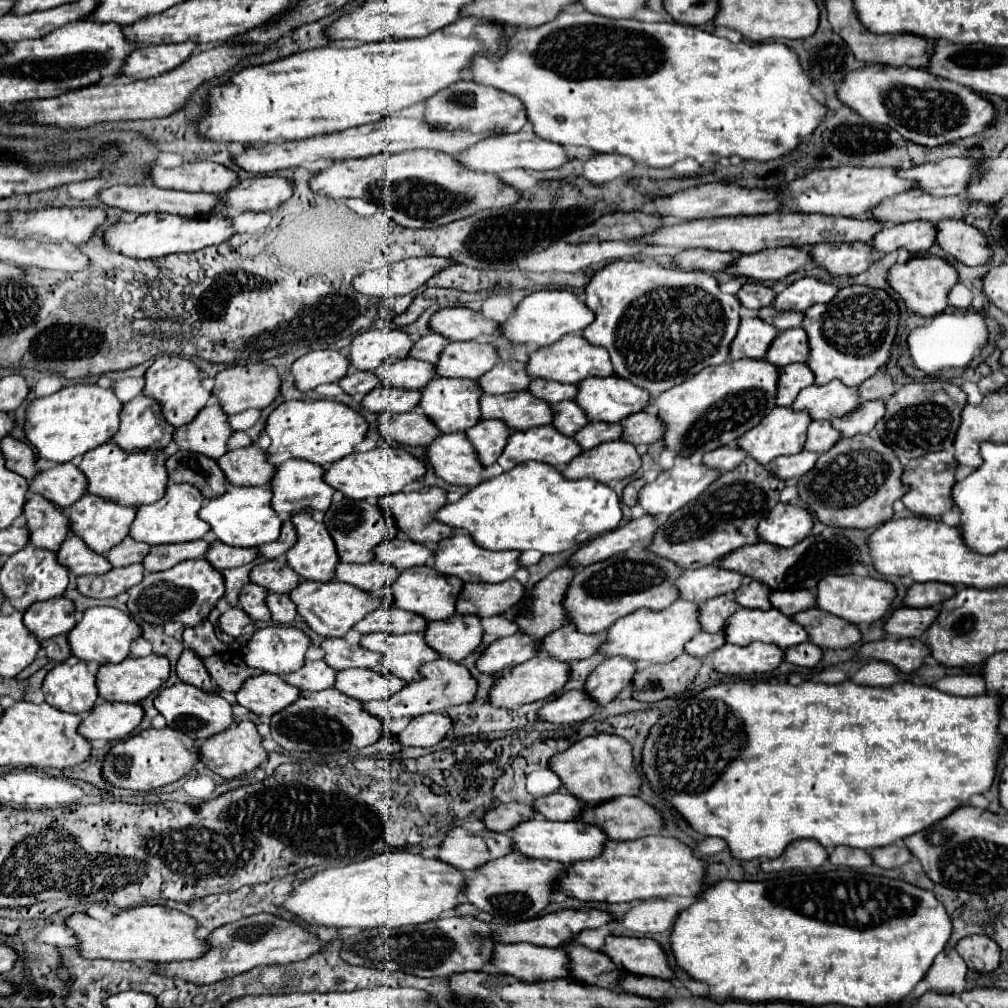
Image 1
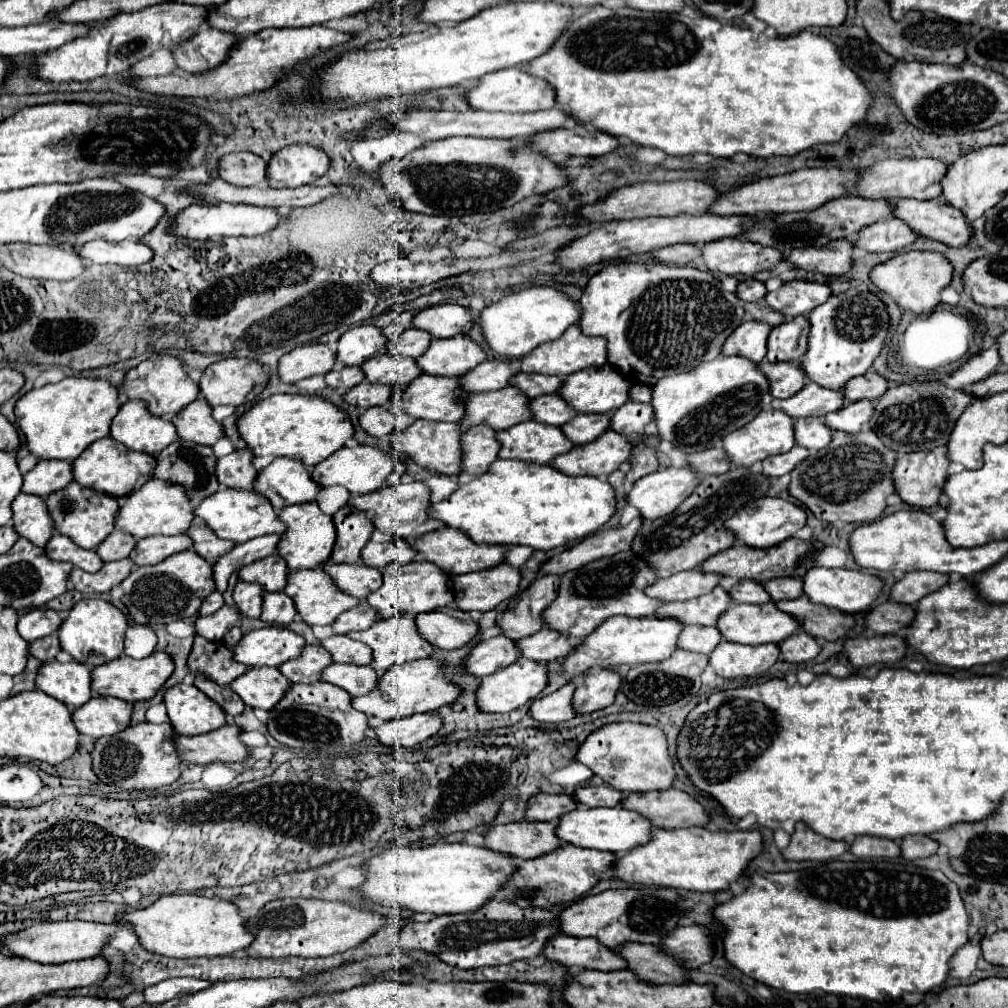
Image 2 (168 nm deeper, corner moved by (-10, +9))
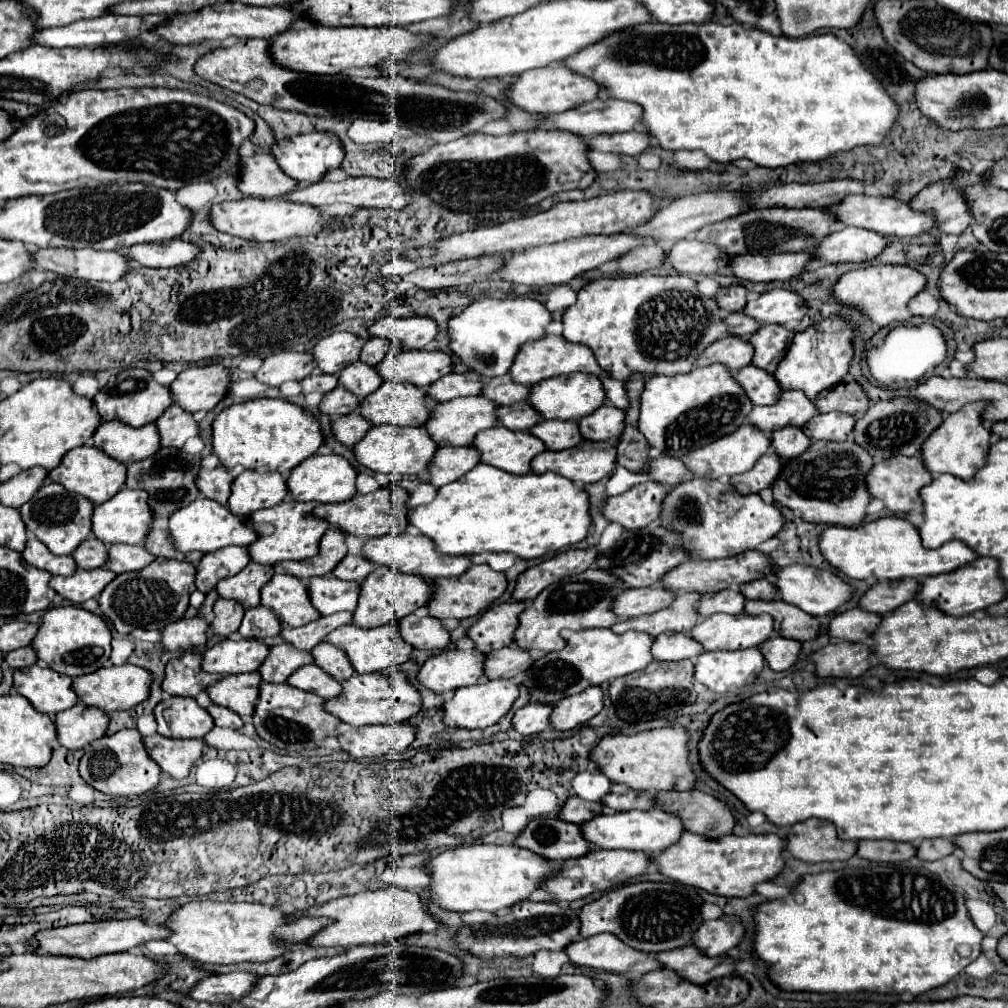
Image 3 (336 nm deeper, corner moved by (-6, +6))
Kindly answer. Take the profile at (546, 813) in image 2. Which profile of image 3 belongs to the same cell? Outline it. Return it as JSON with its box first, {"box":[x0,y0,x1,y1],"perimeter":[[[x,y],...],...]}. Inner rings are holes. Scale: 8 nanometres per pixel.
{"box":[558,796,602,824],"perimeter":[[[570,796],[564,806],[558,812],[558,818],[564,822],[572,822],[572,824],[580,824],[586,822],[588,818],[594,818],[596,814],[600,814],[602,804],[600,802],[588,802],[582,800],[578,796]]]}

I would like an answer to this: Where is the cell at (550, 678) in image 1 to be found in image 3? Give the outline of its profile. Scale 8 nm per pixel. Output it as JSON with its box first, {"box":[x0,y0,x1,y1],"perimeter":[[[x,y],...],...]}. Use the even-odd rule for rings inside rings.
{"box":[444,678,520,728],"perimeter":[[[496,678],[496,680],[486,680],[482,684],[458,688],[454,696],[444,704],[444,722],[454,728],[488,728],[510,712],[518,696],[520,696],[520,686],[510,678]]]}

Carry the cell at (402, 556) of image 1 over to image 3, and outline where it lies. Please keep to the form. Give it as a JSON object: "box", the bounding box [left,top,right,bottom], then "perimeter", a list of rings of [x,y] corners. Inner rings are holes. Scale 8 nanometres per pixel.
{"box":[332,554,374,582],"perimeter":[[[348,554],[332,570],[332,574],[336,578],[340,578],[340,580],[356,580],[356,582],[362,582],[372,570],[374,570],[374,564],[370,560],[366,560],[364,556],[352,556],[352,554]]]}

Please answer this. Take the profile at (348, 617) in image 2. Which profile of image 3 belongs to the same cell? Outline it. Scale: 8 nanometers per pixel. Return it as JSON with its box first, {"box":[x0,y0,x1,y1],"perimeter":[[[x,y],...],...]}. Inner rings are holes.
{"box":[282,612,352,650],"perimeter":[[[352,612],[322,616],[316,622],[310,622],[310,624],[300,626],[300,628],[284,628],[282,638],[300,650],[312,650],[332,630],[336,630],[338,626],[344,626],[344,624],[352,624]]]}

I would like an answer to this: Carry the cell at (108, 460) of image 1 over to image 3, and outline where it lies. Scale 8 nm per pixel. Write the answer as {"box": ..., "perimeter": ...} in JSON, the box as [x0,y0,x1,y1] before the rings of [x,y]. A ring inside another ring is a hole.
{"box":[48,446,128,504],"perimeter":[[[80,446],[76,450],[72,450],[72,454],[64,456],[62,466],[54,468],[48,474],[48,478],[52,482],[60,482],[68,492],[76,492],[76,494],[92,500],[94,504],[102,504],[108,498],[116,496],[126,486],[126,472],[128,472],[128,466],[124,462],[110,458],[106,452],[98,450],[96,446]]]}

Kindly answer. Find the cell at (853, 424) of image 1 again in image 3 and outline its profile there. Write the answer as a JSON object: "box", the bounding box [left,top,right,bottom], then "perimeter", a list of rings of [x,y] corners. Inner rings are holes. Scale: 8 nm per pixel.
{"box":[804,412,856,440],"perimeter":[[[844,412],[818,414],[804,426],[804,432],[814,440],[848,440],[852,438],[856,418]]]}

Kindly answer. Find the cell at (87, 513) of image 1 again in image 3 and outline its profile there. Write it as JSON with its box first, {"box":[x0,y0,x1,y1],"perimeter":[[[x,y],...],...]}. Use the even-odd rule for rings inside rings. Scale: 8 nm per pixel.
{"box":[20,482,94,554],"perimeter":[[[46,482],[38,494],[20,508],[26,530],[44,542],[54,554],[72,554],[84,540],[92,536],[92,510],[94,504],[88,498],[64,490],[56,482]]]}

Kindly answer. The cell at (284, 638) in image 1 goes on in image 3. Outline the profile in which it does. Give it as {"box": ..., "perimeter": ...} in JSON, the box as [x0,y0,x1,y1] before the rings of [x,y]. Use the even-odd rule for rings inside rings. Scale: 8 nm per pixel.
{"box":[204,638,270,674],"perimeter":[[[240,638],[240,640],[222,640],[220,644],[204,652],[204,670],[218,674],[240,674],[254,672],[268,658],[270,646],[262,640]]]}

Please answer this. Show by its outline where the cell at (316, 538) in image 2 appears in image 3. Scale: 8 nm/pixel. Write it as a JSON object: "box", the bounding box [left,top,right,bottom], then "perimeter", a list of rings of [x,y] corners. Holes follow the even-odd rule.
{"box":[248,500,328,566],"perimeter":[[[286,500],[280,506],[258,510],[250,516],[248,526],[252,526],[258,532],[258,540],[248,546],[250,558],[258,564],[274,566],[284,560],[306,560],[320,552],[320,538],[328,530],[328,522],[318,518],[314,514],[314,502],[294,502]]]}

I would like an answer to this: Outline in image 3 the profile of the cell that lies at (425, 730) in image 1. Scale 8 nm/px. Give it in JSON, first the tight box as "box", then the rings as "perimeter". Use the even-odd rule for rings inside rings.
{"box":[338,722,416,758],"perimeter":[[[408,722],[364,726],[356,732],[338,736],[342,748],[356,758],[378,758],[392,752],[404,752],[416,738],[416,728]]]}

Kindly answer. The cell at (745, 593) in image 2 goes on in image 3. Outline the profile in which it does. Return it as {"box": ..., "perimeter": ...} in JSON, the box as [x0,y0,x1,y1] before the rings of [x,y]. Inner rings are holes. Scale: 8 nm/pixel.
{"box":[700,590,744,616],"perimeter":[[[720,590],[716,594],[704,594],[700,600],[700,614],[710,616],[714,612],[726,612],[726,614],[740,614],[744,612],[744,594],[738,590]]]}

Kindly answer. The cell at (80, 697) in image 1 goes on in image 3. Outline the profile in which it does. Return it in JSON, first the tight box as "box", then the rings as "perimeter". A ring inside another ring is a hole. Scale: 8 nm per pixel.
{"box":[14,664,78,716],"perimeter":[[[46,664],[16,670],[14,688],[28,698],[36,710],[50,716],[78,704],[78,696],[72,690],[72,678],[48,670]]]}

